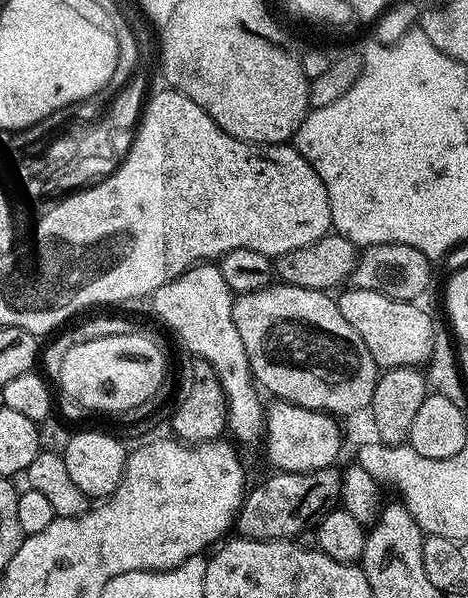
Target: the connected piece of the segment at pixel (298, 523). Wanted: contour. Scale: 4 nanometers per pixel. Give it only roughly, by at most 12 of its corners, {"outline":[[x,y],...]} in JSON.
{"outline":[[338,468],[272,472],[237,533],[295,539],[340,504]]}

